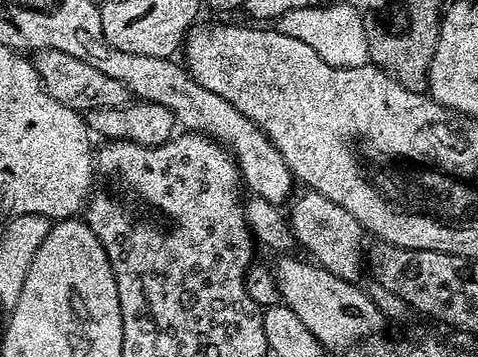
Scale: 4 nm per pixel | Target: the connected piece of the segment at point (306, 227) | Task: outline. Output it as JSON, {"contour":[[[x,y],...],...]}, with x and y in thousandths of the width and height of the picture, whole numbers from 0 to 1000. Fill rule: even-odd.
{"contour":[[[636,535],[634,546],[619,546],[611,557],[611,577],[600,594],[600,619],[611,639],[613,664],[626,689],[634,689],[651,714],[646,714],[667,745],[692,762],[695,770],[709,773],[711,782],[726,782],[728,790],[749,787],[757,756],[759,768],[759,689],[755,683],[764,647],[757,641],[743,605],[734,602],[722,583],[709,571],[686,560],[680,549],[655,535]]]}

